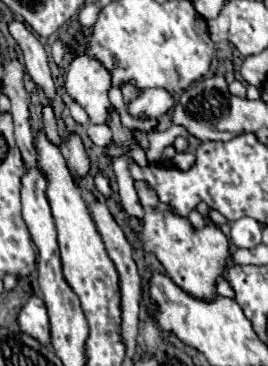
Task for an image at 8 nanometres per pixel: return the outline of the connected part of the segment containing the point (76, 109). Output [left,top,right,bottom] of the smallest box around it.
[68,101,90,125]

